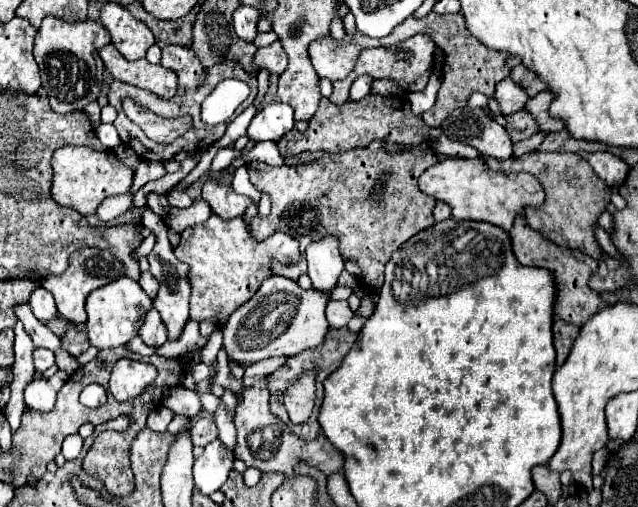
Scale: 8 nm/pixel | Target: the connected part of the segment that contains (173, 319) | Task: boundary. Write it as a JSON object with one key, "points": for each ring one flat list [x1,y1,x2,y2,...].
{"points":[[150,209,144,213,142,223,152,229,156,233,156,245,152,249,152,253,148,255,148,263,150,263,150,273,154,275,154,279,158,281,160,289,158,295,154,299,154,307,156,311,162,315,166,329,168,329,168,339,176,339,180,335,180,331,184,329,186,321,188,321,188,299,190,299,190,275,188,275,188,265,182,263,180,259,176,259,174,255,174,247,168,241,168,227,164,223,162,217,158,217,156,213,152,213]]}

